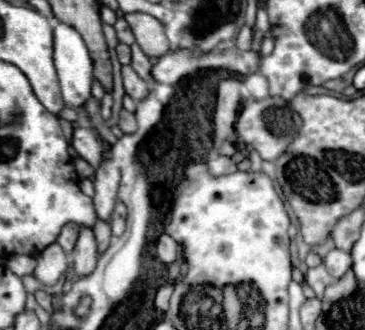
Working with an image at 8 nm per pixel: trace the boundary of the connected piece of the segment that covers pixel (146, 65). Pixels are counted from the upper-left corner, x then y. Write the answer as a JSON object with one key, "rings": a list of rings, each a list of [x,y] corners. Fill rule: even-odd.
{"rings":[[[134,43],[132,45],[132,69],[150,85],[150,87],[154,87],[154,81],[152,81],[152,73],[150,73],[150,69],[152,69],[152,63],[150,63],[150,59],[142,53],[142,49],[138,47],[138,43]]]}

